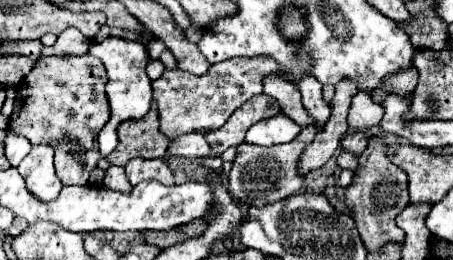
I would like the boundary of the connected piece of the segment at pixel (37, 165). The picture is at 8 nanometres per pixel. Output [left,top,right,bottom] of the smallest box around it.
[18,145,62,203]

